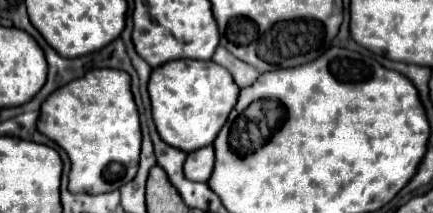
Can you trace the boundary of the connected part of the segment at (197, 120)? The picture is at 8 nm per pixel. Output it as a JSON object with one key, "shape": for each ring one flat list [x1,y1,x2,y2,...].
{"shape":[[171,60,157,66,149,76,147,90,151,94,153,122,161,140,183,152,213,144,239,96,239,88,229,72,211,60]]}

